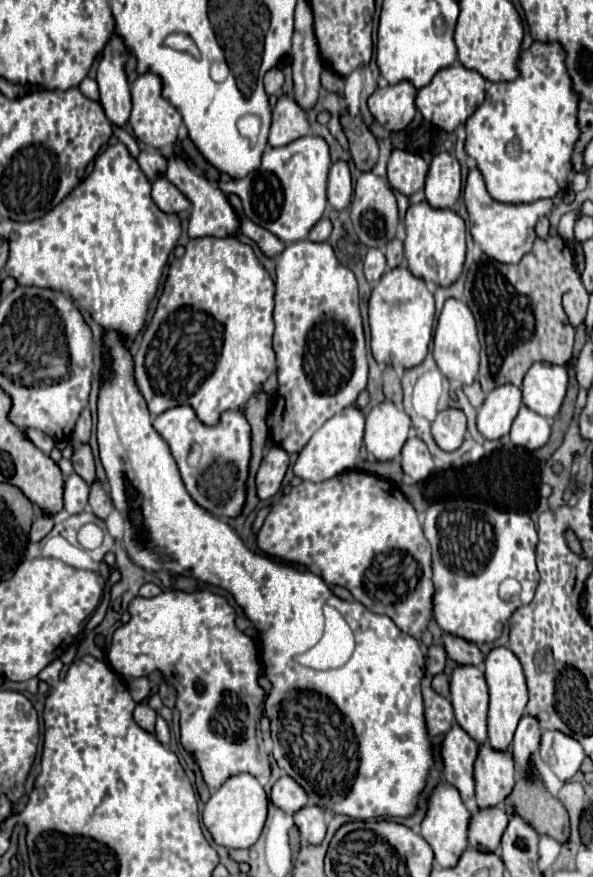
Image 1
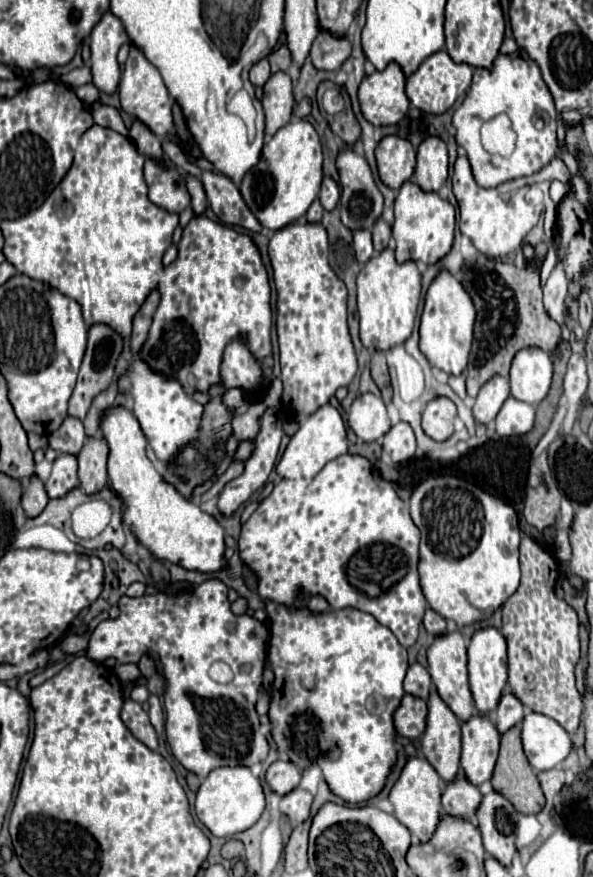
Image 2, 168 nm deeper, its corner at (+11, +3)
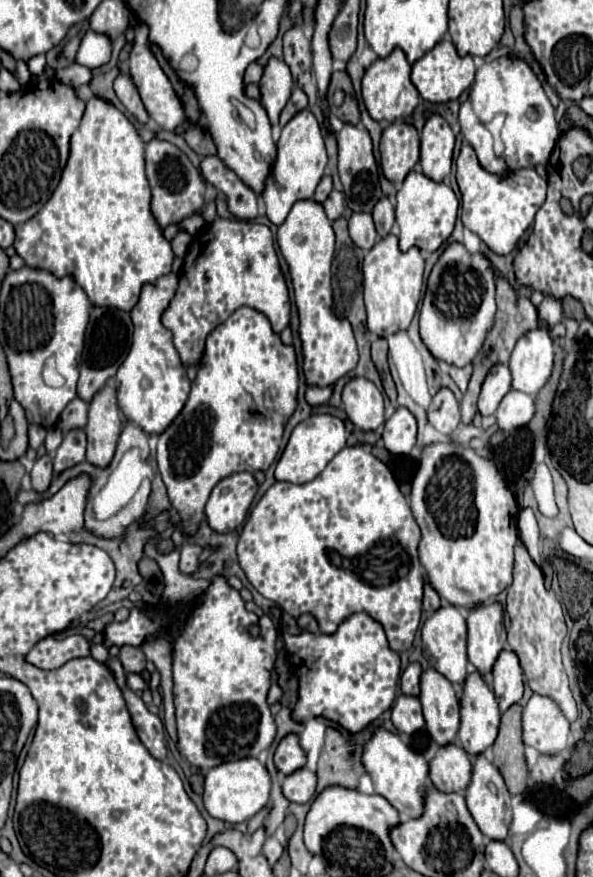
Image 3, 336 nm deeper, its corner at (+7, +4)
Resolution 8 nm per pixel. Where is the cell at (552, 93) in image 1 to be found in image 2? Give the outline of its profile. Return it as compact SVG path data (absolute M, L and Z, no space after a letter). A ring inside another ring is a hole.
M518 49L510 55L498 55L490 71L474 69L472 85L466 91L462 105L454 111L452 123L456 127L456 143L468 153L476 183L486 189L494 189L506 181L538 173L548 161L556 157L556 119L558 113L554 107L554 97L550 97L550 89L546 89L546 83L542 81L538 63L530 59L526 51ZM500 113L510 117L512 129L516 131L516 149L510 157L490 155L480 143L480 127L484 121L494 119Z

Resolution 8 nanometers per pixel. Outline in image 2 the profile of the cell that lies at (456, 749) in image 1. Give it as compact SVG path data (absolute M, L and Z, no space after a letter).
M432 689L428 697L426 731L422 737L422 755L450 783L460 773L460 723L448 705Z

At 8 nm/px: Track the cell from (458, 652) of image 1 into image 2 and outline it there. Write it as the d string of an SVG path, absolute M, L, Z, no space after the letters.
M428 609L426 615L424 615L424 627L426 627L426 631L428 631L430 635L434 635L434 637L440 637L440 635L446 635L446 633L448 633L446 621L444 621L436 611L432 611L432 609Z

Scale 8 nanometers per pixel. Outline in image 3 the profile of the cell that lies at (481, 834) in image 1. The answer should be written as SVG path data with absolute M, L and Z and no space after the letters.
M458 744L440 746L428 766L430 780L440 792L460 792L470 782L472 760L470 754Z

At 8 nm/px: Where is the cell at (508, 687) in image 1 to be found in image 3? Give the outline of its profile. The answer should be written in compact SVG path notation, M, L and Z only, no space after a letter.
M498 602L478 604L468 614L468 660L478 672L492 670L500 650L506 644L502 606Z

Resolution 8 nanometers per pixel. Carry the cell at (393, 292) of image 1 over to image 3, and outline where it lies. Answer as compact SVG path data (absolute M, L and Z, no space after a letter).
M388 234L380 238L374 248L364 256L362 262L364 274L364 304L368 310L368 328L376 336L390 336L394 332L406 330L416 314L422 286L424 286L424 258L418 248L408 252L398 250L398 238Z

